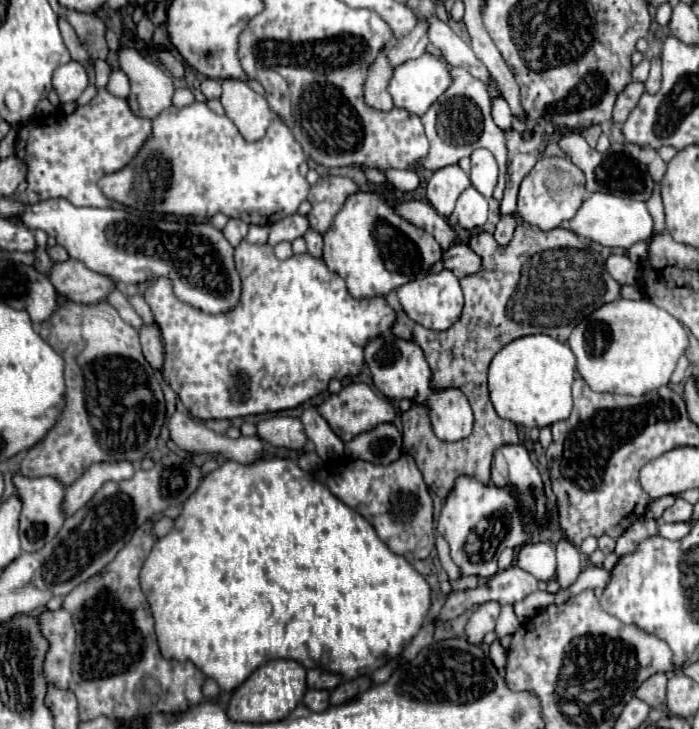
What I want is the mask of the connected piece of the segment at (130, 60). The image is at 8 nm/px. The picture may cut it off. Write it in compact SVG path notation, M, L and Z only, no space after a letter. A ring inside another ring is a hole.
M135 48L119 50L119 68L131 82L131 94L127 98L131 110L143 118L155 118L171 106L173 80L161 66L141 56Z

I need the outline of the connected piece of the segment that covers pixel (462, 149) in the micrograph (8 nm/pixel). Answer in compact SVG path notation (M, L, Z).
M449 66L449 74L451 74L451 86L421 116L421 124L423 124L425 136L429 140L429 154L425 158L421 158L417 164L423 170L435 172L435 170L445 168L449 164L457 164L459 158L469 156L477 148L487 148L495 156L495 160L499 164L499 188L497 188L497 194L493 198L501 200L503 198L503 190L505 190L507 148L505 148L503 130L491 118L491 100L489 100L487 88L485 88L485 84L479 78L471 76L463 68Z

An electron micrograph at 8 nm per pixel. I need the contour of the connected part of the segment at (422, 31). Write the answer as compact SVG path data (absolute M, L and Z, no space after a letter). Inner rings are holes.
M417 24L413 28L411 34L407 34L403 40L397 40L389 50L387 50L387 58L391 62L393 68L397 68L399 64L419 58L427 46L429 38L427 38L427 28L423 28L423 24Z

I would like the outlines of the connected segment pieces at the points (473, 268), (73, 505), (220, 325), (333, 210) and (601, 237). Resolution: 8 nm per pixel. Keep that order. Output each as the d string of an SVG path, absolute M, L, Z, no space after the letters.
M455 244L443 254L443 260L437 262L431 272L441 272L443 268L451 270L457 278L463 278L479 270L479 256L475 256L475 252L467 248L467 244Z
M127 460L121 462L97 462L87 468L87 472L75 480L67 488L67 500L63 502L63 508L67 508L67 514L75 514L83 504L87 504L93 494L109 480L119 482L133 476L133 464Z
M243 240L235 248L235 268L237 268L239 278L241 278L241 298L239 298L237 306L233 306L231 310L221 312L221 314L207 314L207 312L201 312L199 308L193 308L193 306L181 302L173 292L173 282L165 276L153 280L153 284L143 294L145 302L149 304L149 308L155 316L155 322L161 330L161 338L163 338L163 344L165 344L165 362L161 366L163 380L177 392L183 406L191 412L193 418L199 418L199 420L225 420L227 418L227 420L231 420L231 418L239 418L239 416L281 412L281 410L297 408L299 404L307 402L309 398L321 394L327 388L331 378L341 380L345 376L359 374L359 370L363 366L363 346L367 344L367 340L379 336L381 332L391 328L391 324L395 322L395 312L391 310L391 306L385 302L383 296L375 296L375 298L353 298L353 296L349 296L343 278L339 274L331 272L321 258L313 258L311 254L293 254L287 260L277 260L275 254L273 254L273 246L269 246L269 244L249 244L247 240Z
M323 176L319 178L317 184L311 186L309 192L309 202L311 202L311 212L307 214L311 228L317 232L325 232L331 226L331 220L343 206L345 198L353 192L357 192L357 184L345 176Z
M593 192L577 210L577 214L571 218L571 232L577 236L589 238L601 246L621 246L631 248L639 240L649 240L653 236L653 220L647 212L645 202L637 200L623 200L611 194Z

